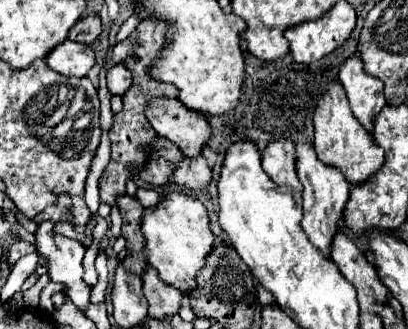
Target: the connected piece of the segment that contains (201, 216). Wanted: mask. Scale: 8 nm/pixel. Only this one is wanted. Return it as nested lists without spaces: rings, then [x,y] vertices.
[[[169,194],[155,206],[155,210],[145,210],[141,232],[147,242],[147,260],[159,272],[159,278],[183,294],[191,294],[197,286],[197,272],[205,266],[207,254],[211,254],[215,246],[205,206],[183,194]]]

